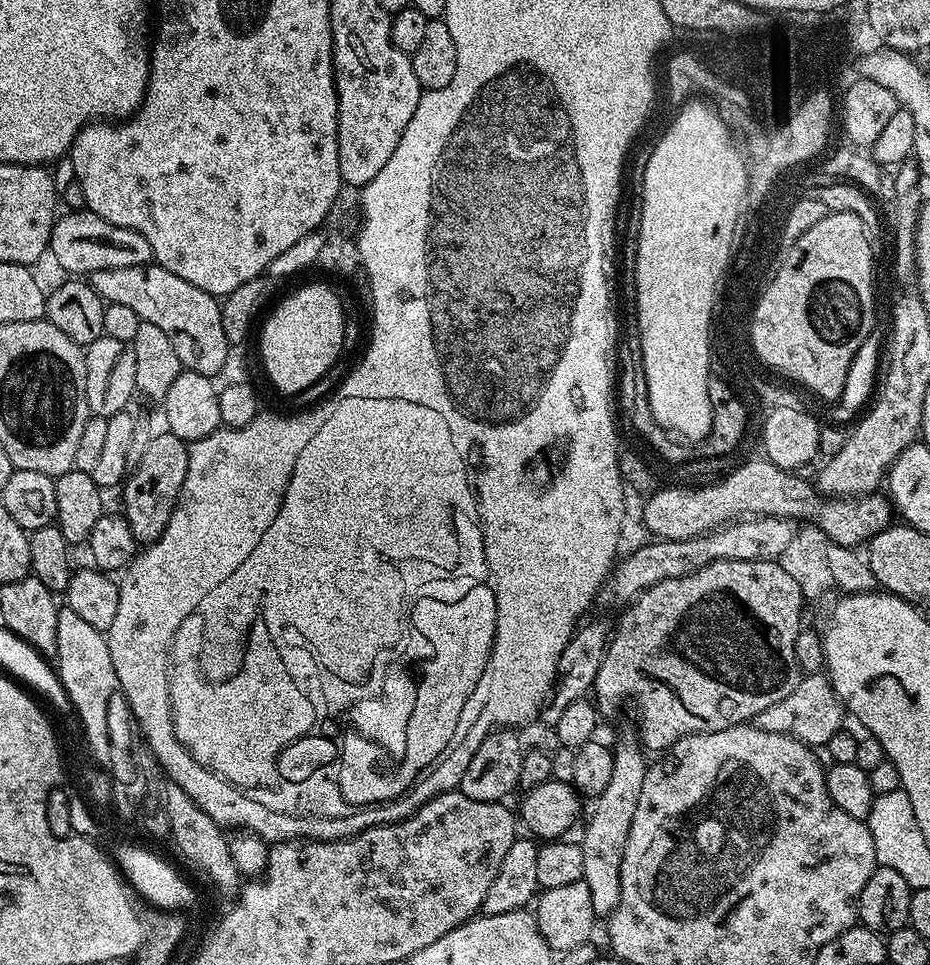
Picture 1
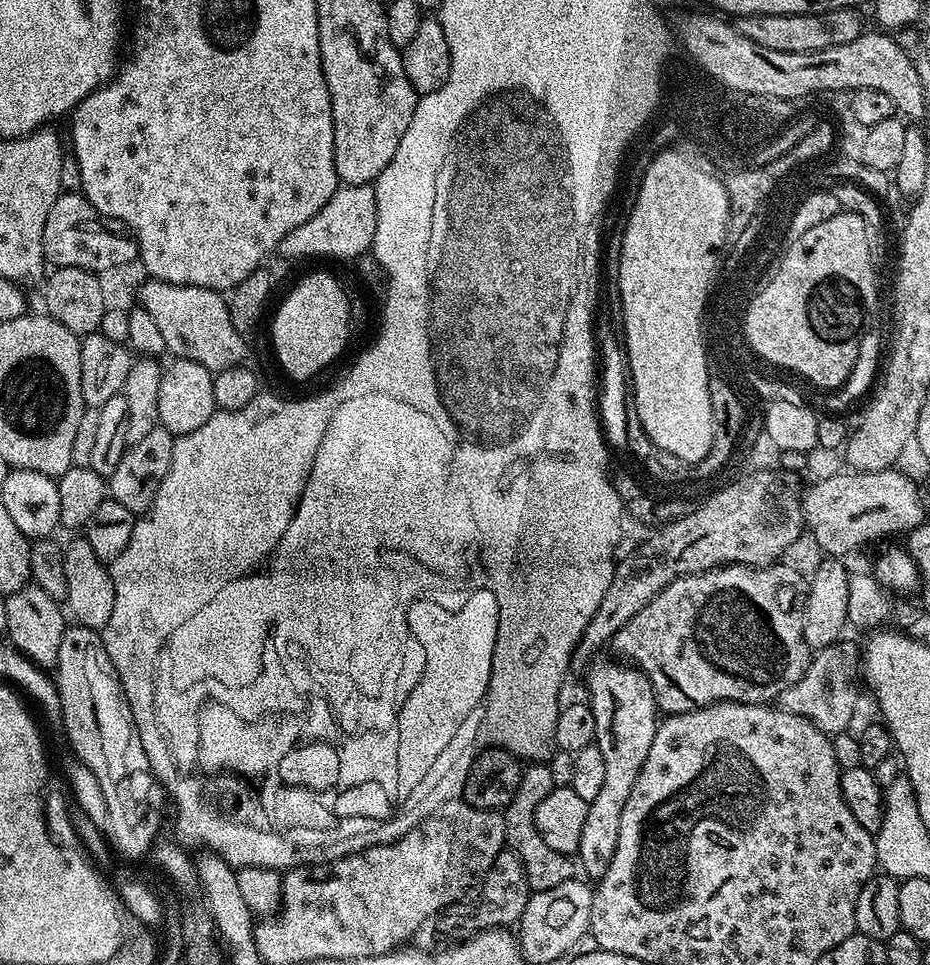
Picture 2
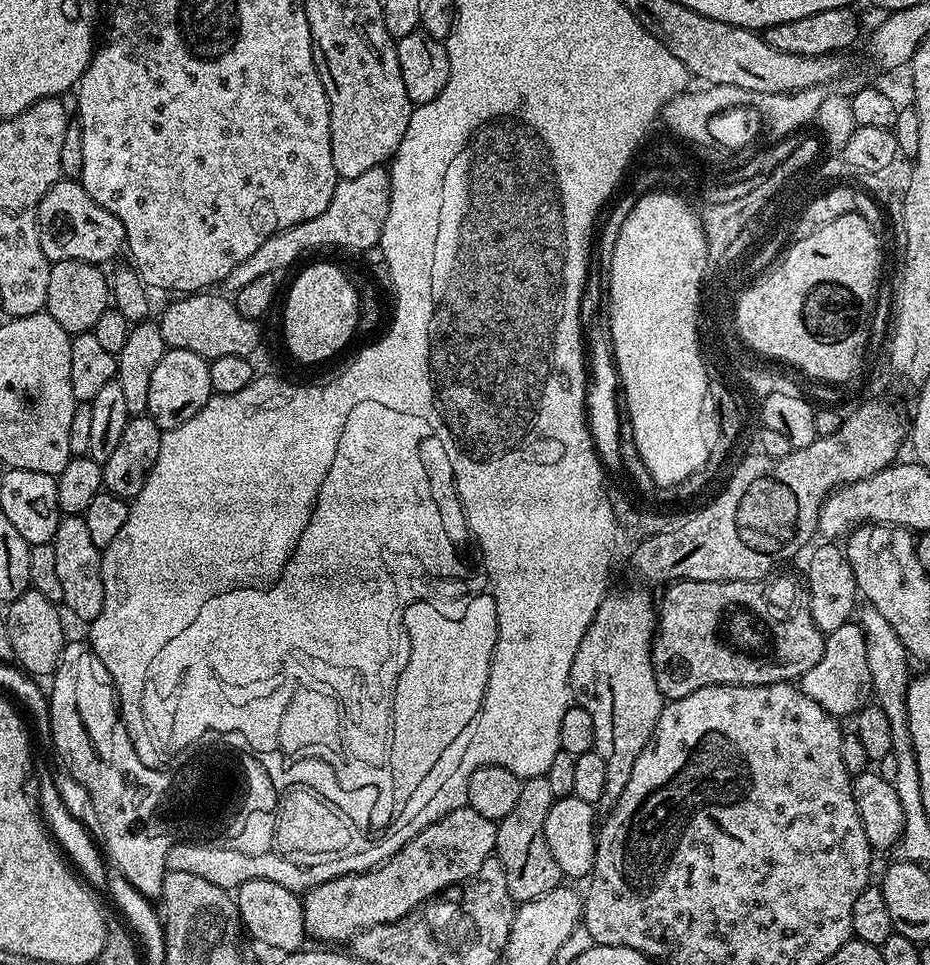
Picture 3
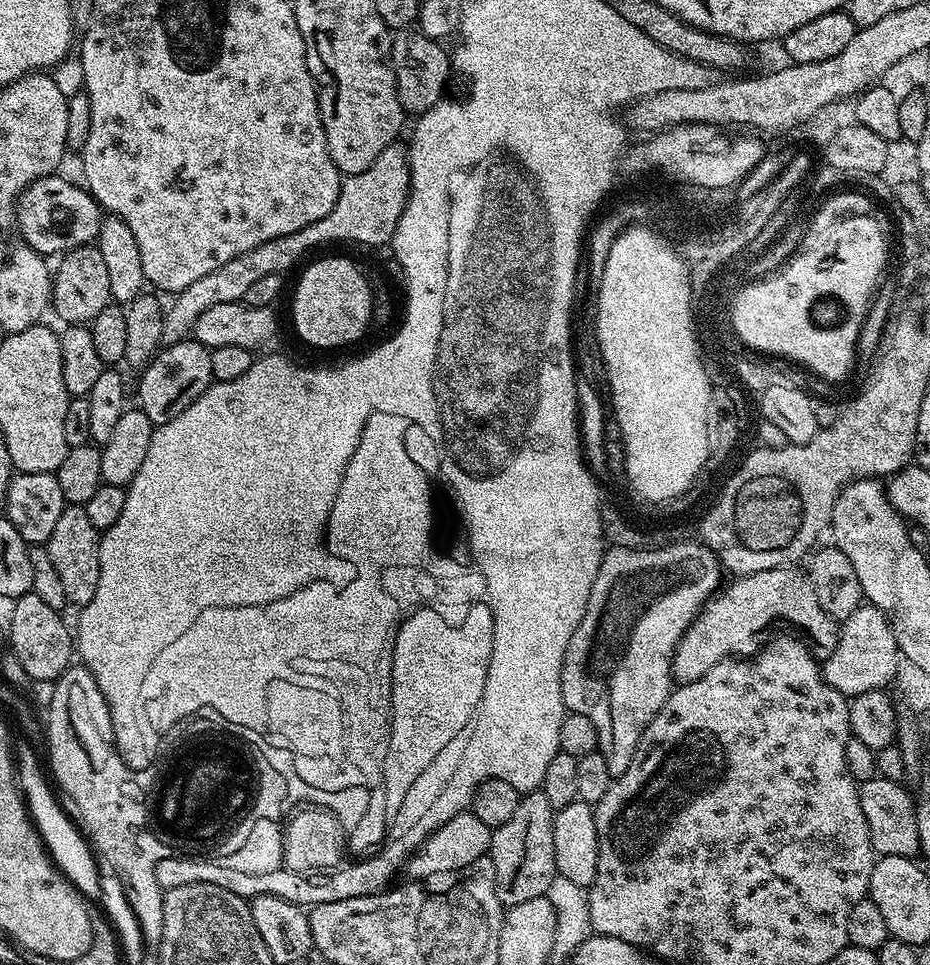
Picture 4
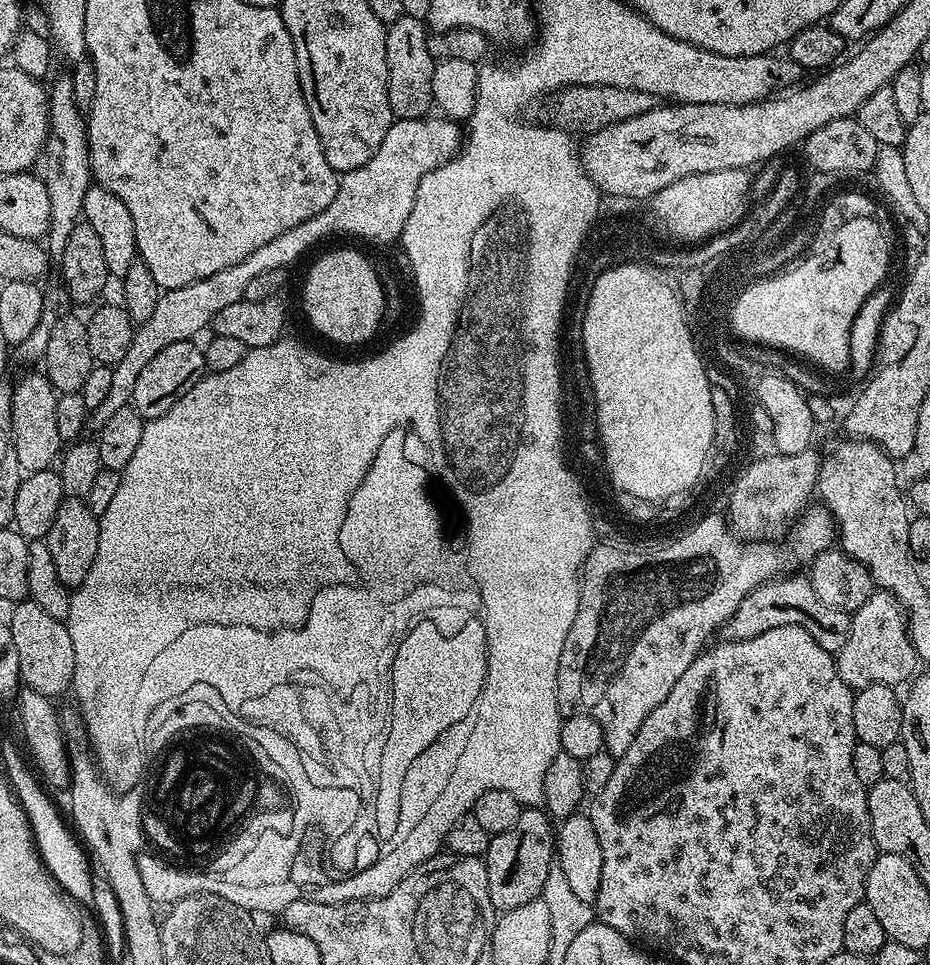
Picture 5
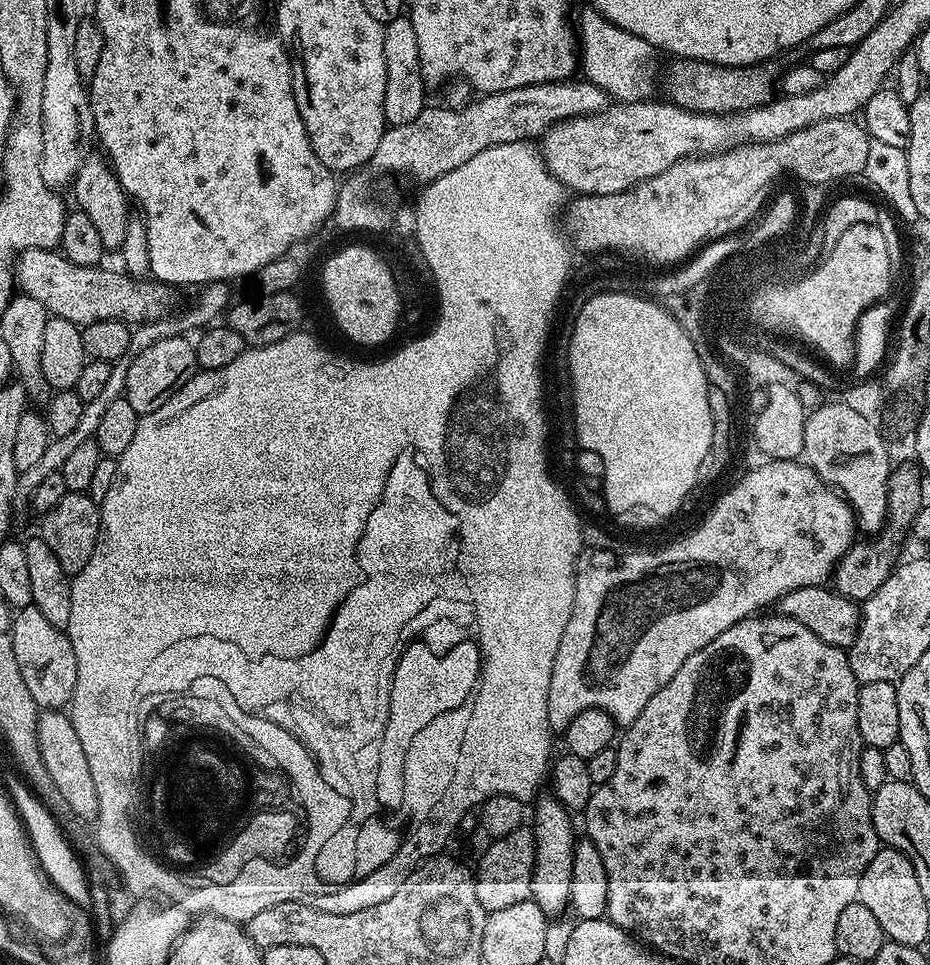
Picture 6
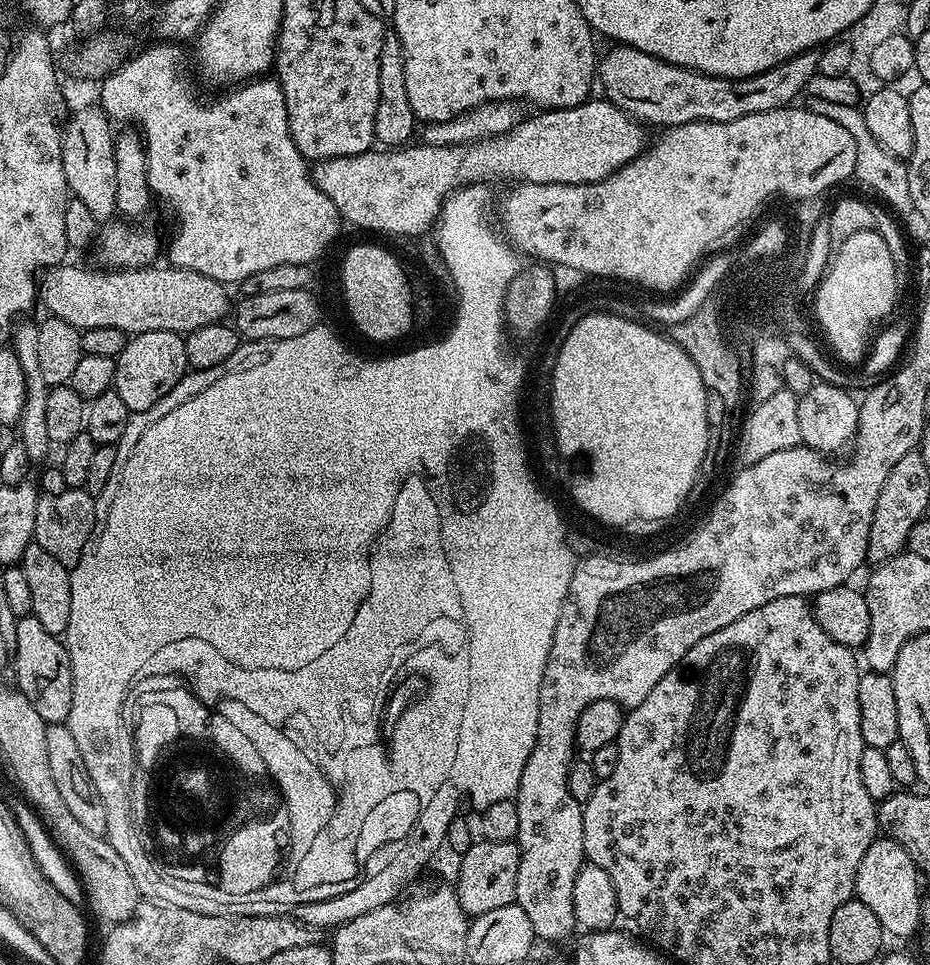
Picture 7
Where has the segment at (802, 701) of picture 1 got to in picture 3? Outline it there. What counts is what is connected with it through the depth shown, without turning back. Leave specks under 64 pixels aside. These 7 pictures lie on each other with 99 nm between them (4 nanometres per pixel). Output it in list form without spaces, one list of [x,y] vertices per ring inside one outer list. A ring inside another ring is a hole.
[[[849,622],[827,633],[822,658],[818,658],[816,665],[810,666],[810,670],[806,670],[806,674],[800,677],[798,687],[831,716],[845,718],[859,712],[865,703],[864,692],[866,696],[870,688],[869,678],[870,666],[866,658],[864,631],[860,629],[859,623]]]

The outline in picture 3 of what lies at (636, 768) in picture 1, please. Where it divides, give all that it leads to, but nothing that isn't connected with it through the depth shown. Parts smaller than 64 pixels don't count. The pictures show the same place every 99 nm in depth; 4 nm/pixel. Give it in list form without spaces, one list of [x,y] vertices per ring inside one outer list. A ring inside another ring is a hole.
[[[618,588],[609,591],[602,606],[594,614],[582,642],[578,646],[578,654],[574,654],[574,666],[570,666],[570,682],[568,687],[575,703],[594,718],[595,751],[602,754],[602,762],[606,762],[605,797],[616,801],[626,790],[626,782],[630,782],[630,773],[634,770],[634,762],[638,762],[638,754],[642,754],[642,746],[650,742],[650,734],[654,734],[654,726],[660,717],[660,711],[666,703],[656,675],[652,669],[652,642],[656,634],[658,608],[652,604],[653,593],[643,588]]]

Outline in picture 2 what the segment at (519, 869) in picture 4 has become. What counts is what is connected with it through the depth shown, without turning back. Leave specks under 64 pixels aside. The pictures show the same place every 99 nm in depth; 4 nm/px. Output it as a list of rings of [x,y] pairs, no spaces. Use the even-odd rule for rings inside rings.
[[[547,762],[529,763],[520,773],[518,790],[514,790],[514,798],[510,798],[510,802],[502,810],[504,817],[504,839],[510,851],[518,854],[518,858],[522,862],[522,870],[526,874],[526,882],[532,892],[554,890],[554,886],[562,886],[562,882],[571,880],[574,876],[574,872],[572,872],[572,864],[574,868],[573,857],[558,854],[558,850],[553,850],[551,846],[546,846],[546,841],[543,840],[542,834],[538,834],[538,826],[536,825],[538,802],[542,802],[542,798],[546,798],[546,794],[550,794],[557,787],[558,785],[554,782],[554,774],[550,774],[550,766]]]

